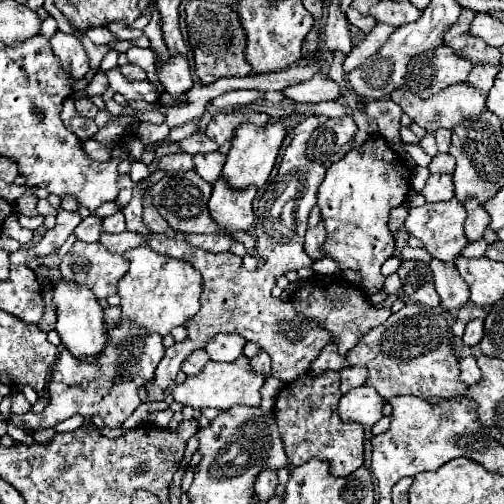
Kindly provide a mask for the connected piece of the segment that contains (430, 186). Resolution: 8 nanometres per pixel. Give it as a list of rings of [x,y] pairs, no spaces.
[[[431,174],[425,188],[421,190],[427,202],[445,202],[453,198],[451,174]]]

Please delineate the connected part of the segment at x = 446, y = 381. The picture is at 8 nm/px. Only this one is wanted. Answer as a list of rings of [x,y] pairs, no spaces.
[[[405,304],[397,314],[391,314],[385,324],[369,330],[345,358],[353,366],[367,366],[369,376],[365,384],[373,386],[387,400],[403,394],[453,398],[467,392],[467,384],[459,376],[459,360],[449,344],[445,316],[439,310],[423,308],[419,304]]]

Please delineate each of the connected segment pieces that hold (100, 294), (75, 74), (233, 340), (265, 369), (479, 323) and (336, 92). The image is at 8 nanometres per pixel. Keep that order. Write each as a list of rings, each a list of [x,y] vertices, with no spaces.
[[[77,240],[67,252],[67,256],[63,258],[63,262],[59,264],[59,270],[67,282],[85,284],[97,298],[107,298],[117,292],[117,282],[127,274],[127,258],[107,252],[101,242],[87,244],[87,242]]]
[[[57,30],[57,34],[51,38],[51,46],[53,46],[53,52],[55,52],[61,68],[67,70],[67,74],[73,80],[85,78],[85,74],[89,72],[89,58],[87,58],[81,42],[75,36],[69,36],[69,34],[63,34]]]
[[[217,334],[209,344],[207,344],[207,354],[215,362],[231,362],[237,360],[243,354],[243,346],[247,340],[243,340],[237,334]]]
[[[261,350],[255,358],[251,358],[251,368],[253,368],[255,372],[263,374],[265,378],[271,376],[271,368],[269,368],[269,364],[271,364],[271,360],[269,360],[269,354],[267,354],[265,350]]]
[[[481,318],[471,320],[471,322],[467,324],[465,334],[463,334],[463,342],[465,342],[467,346],[475,346],[475,344],[481,342],[483,332],[485,332],[485,328],[483,328],[483,320],[481,320]]]
[[[315,74],[311,80],[299,82],[283,90],[287,98],[295,102],[323,102],[323,100],[339,100],[341,88],[327,74]]]

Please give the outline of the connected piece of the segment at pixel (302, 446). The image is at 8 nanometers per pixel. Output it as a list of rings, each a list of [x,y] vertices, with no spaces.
[[[327,370],[319,376],[303,374],[283,386],[275,404],[275,418],[291,466],[303,466],[315,458],[329,462],[333,476],[347,476],[363,464],[363,426],[341,422],[337,414],[339,398],[339,372],[335,370]]]

